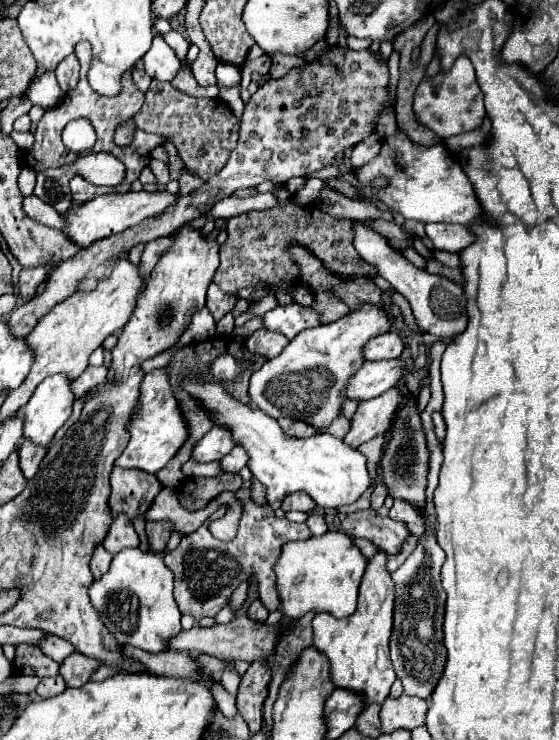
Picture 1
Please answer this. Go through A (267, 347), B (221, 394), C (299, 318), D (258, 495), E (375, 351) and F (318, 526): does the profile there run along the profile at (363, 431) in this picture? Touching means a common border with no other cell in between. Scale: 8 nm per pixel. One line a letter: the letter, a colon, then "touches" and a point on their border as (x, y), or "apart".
A: apart
B: touches (349, 445)
C: apart
D: apart
E: apart
F: apart

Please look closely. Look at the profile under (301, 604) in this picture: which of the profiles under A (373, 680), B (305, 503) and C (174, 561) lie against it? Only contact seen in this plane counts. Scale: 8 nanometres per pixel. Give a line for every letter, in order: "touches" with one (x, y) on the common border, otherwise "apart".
A: touches (356, 599)
B: apart
C: touches (275, 562)

